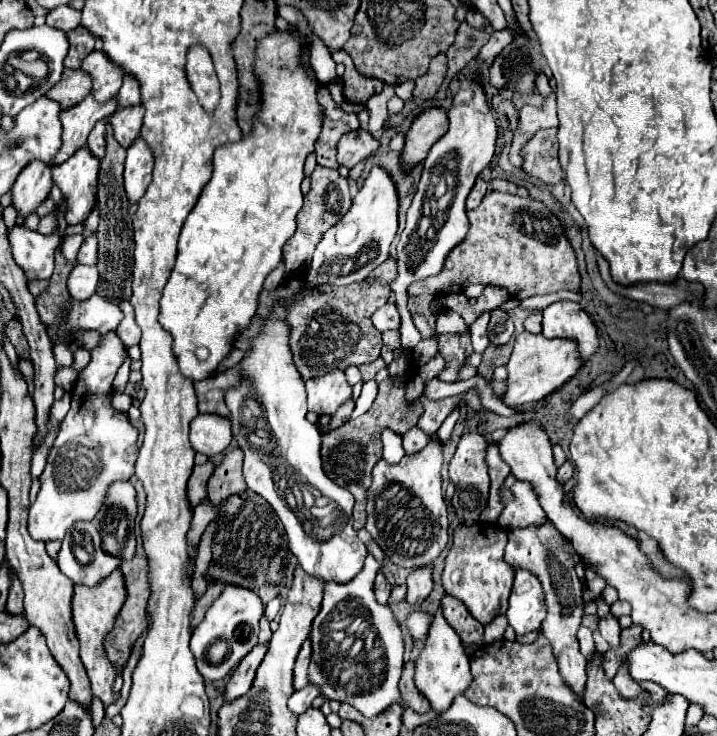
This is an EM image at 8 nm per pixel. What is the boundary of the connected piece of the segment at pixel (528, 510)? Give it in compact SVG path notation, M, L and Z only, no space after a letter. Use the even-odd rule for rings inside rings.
M516 480L512 484L512 492L514 492L514 500L510 500L504 506L502 516L498 520L498 524L504 530L524 528L530 524L542 524L546 520L546 514L528 482Z

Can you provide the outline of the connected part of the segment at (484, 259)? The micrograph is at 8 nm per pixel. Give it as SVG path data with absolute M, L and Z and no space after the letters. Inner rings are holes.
M492 190L476 210L468 212L468 218L472 224L470 232L466 240L450 252L444 270L438 276L412 284L410 296L422 292L432 296L458 292L466 282L506 288L518 300L560 290L580 290L574 250L560 220L542 202Z

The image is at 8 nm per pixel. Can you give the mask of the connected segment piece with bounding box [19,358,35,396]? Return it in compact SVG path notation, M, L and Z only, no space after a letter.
M19 358L19 368L22 374L25 377L25 380L28 385L28 392L32 396L34 393L34 368L31 360L23 360Z

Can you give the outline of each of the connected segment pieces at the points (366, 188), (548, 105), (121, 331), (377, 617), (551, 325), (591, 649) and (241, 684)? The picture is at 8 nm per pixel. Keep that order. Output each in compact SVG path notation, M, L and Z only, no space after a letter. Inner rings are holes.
M372 166L350 210L318 242L306 272L308 288L330 284L332 280L340 280L340 286L366 280L366 276L388 258L388 248L398 230L398 204L398 190L392 176L382 166Z
M550 94L544 100L542 108L532 108L532 106L522 106L520 118L518 118L518 128L514 132L514 140L510 146L510 162L512 166L520 168L522 158L520 158L520 148L540 130L540 128L552 128L558 126L558 116L556 116L556 98Z
M128 300L120 302L120 308L122 308L122 312L124 312L124 318L122 318L122 322L120 322L120 326L118 326L116 332L118 332L120 340L122 340L126 346L134 346L134 344L140 342L140 328L138 328L138 324L134 322L134 310L132 310L132 306L130 306Z
M368 554L364 562L364 570L348 584L336 584L328 582L324 590L324 600L322 600L322 610L316 616L312 624L312 662L310 662L310 682L318 684L322 688L322 694L330 700L338 702L348 702L366 718L372 718L386 710L392 702L400 702L400 692L398 692L398 680L402 674L402 654L404 654L404 644L402 644L402 630L398 620L394 618L392 610L388 606L382 606L374 598L374 578L376 572L380 570L380 562ZM338 610L340 618L350 618L350 626L346 626L346 634L356 638L356 644L362 644L362 660L354 660L354 656L338 652L338 644L334 640L326 640L324 624L330 620L330 614ZM344 660L352 660L358 664L358 668L344 668Z
M560 300L544 308L542 334L546 338L568 338L576 340L580 358L586 362L598 352L600 338L598 328L592 318L580 308L580 304L570 300Z
M580 626L580 630L578 630L578 642L580 642L582 654L586 656L586 660L592 662L592 656L596 652L596 646L594 646L594 640L592 640L592 632L586 626Z
M268 642L256 644L254 650L250 650L250 654L246 654L246 658L238 664L238 668L232 674L232 678L226 684L224 700L234 700L234 698L238 698L238 696L242 696L242 694L246 694L250 690L254 674L256 674L256 668L262 662L266 650L268 650Z

